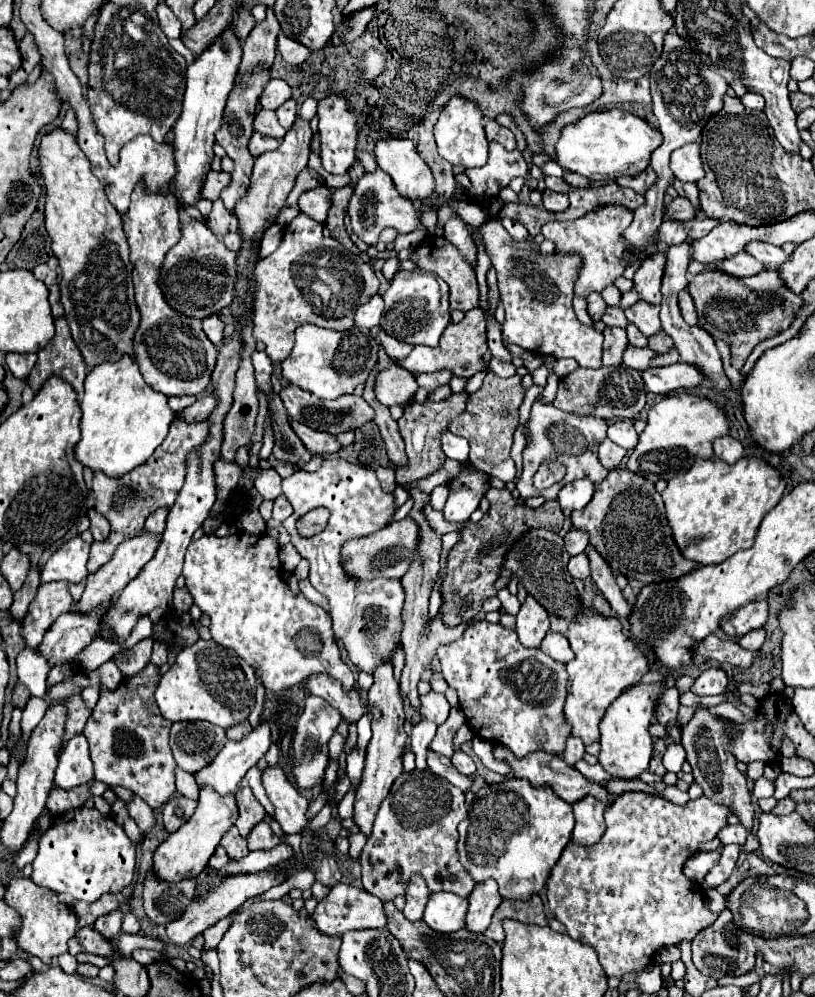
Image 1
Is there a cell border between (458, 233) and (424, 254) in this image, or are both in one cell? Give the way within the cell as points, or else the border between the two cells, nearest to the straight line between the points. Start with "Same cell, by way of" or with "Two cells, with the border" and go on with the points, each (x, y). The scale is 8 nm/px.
Two cells, with the border (444, 236), (444, 238), (447, 238), (454, 246), (456, 246), (456, 248), (458, 248), (458, 250), (462, 253), (462, 256), (473, 267), (475, 267)

